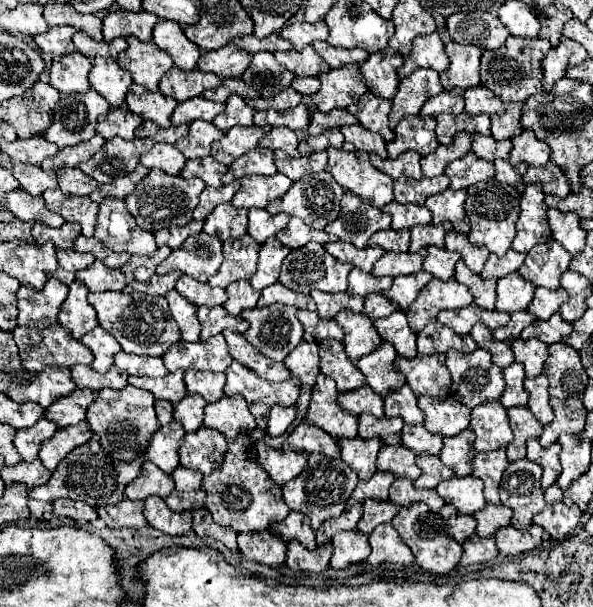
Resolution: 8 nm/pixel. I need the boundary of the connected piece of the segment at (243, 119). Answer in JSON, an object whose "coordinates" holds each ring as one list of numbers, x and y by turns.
{"coordinates":[[233,94,229,96,227,104,225,104,225,112,219,114,213,124,217,128,221,128,221,132,227,132,231,126,251,126,253,124,253,114,255,114,255,108,251,108,241,96]]}

